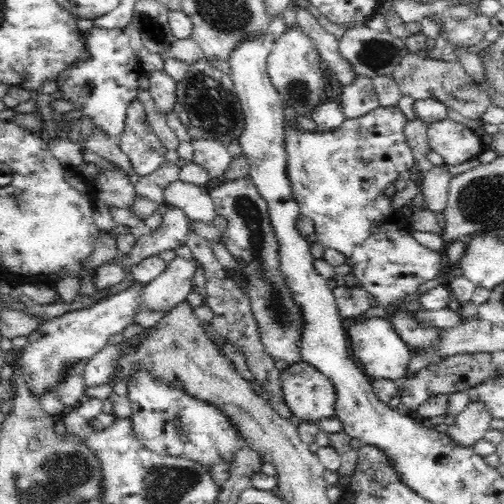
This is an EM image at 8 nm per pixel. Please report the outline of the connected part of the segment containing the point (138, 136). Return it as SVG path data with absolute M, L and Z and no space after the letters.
M137 98L129 105L124 131L118 141L140 177L152 174L166 162L168 150L149 125L144 106Z

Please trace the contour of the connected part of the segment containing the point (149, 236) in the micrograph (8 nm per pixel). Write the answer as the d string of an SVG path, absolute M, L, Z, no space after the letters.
M164 206L161 225L153 231L142 231L134 248L124 258L126 273L136 263L166 250L175 250L186 244L190 227L189 216L178 207Z

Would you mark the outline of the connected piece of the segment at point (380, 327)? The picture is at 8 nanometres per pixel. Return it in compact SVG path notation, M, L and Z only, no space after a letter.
M362 316L350 324L347 335L350 353L371 380L386 379L393 381L403 378L406 374L413 352L396 333L396 329L392 327L392 323L388 322L388 319Z

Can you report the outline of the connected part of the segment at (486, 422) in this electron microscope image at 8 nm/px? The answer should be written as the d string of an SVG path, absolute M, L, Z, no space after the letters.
M469 402L462 412L456 415L454 422L447 428L446 434L456 444L473 448L478 440L490 430L493 416L481 402Z

